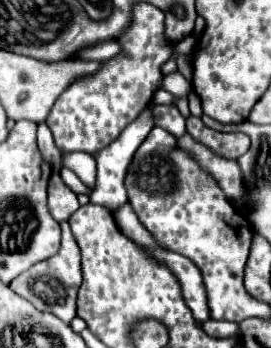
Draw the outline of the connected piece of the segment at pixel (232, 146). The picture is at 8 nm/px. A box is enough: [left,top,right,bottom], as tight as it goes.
[186,116,250,160]

